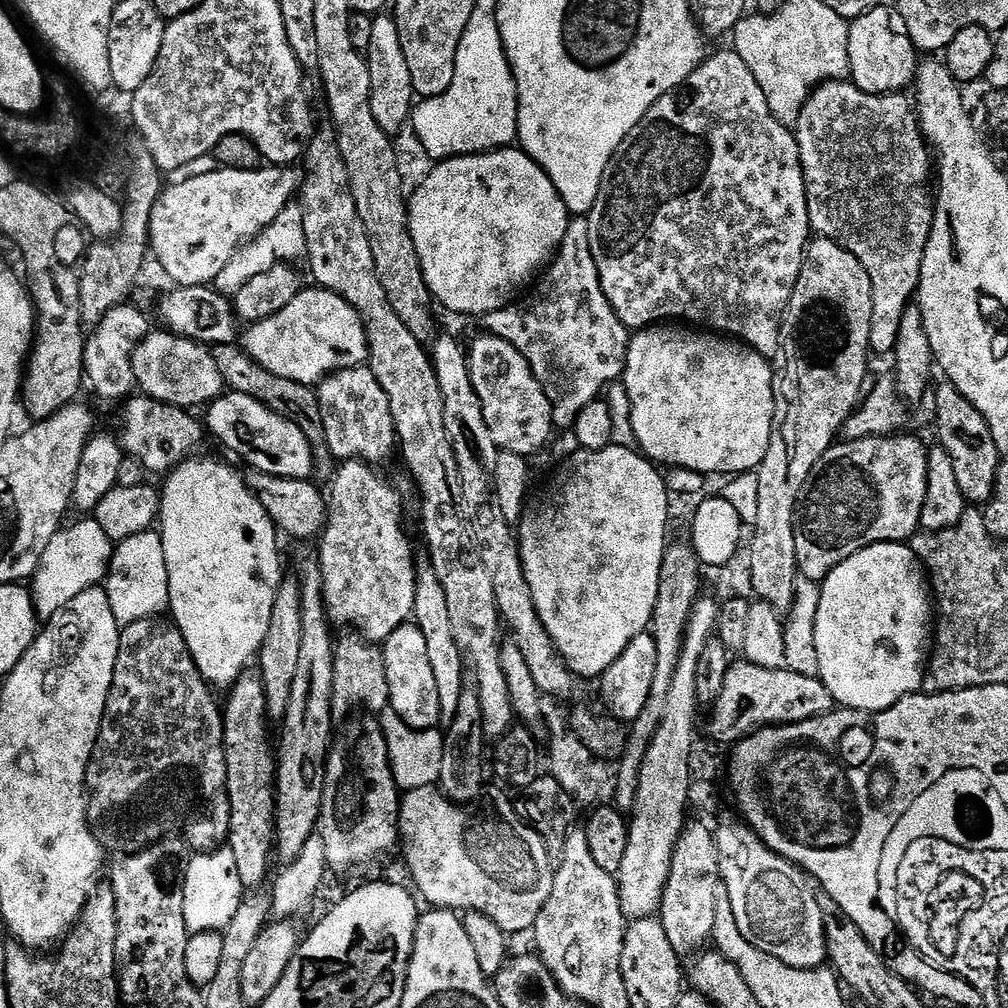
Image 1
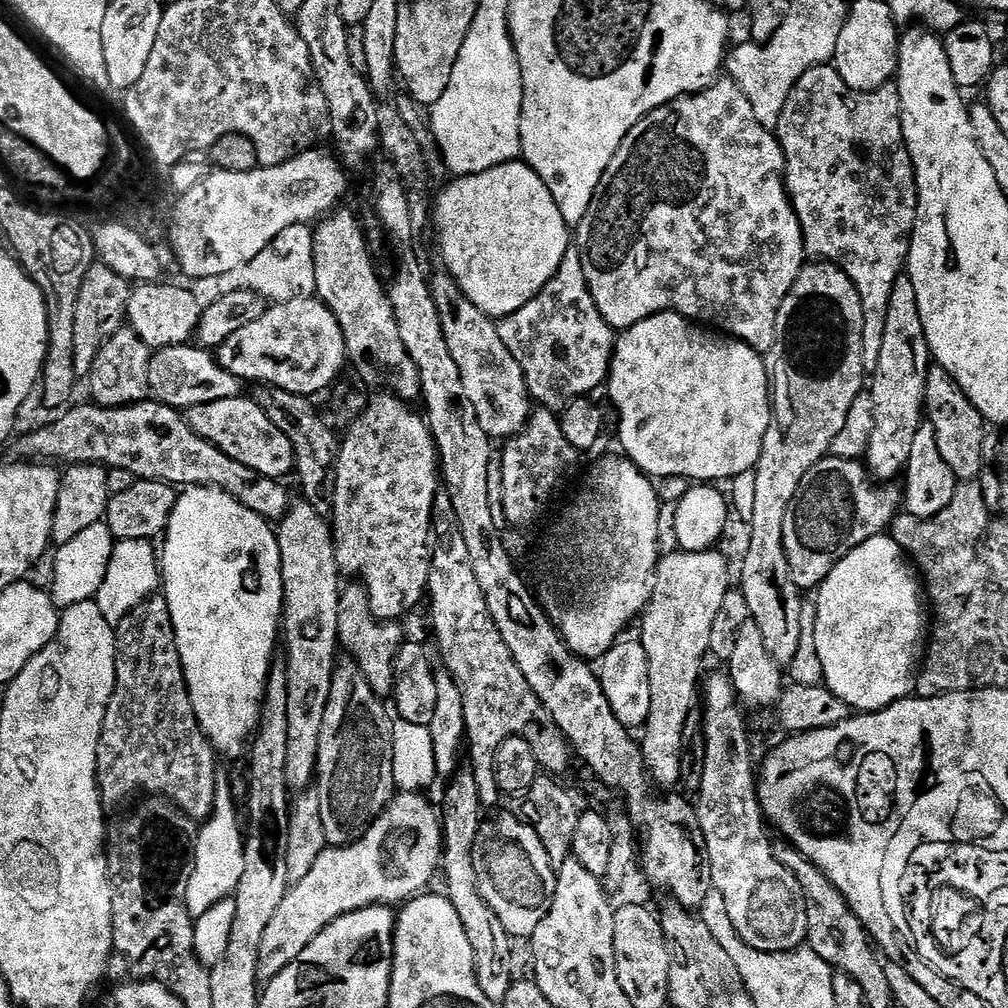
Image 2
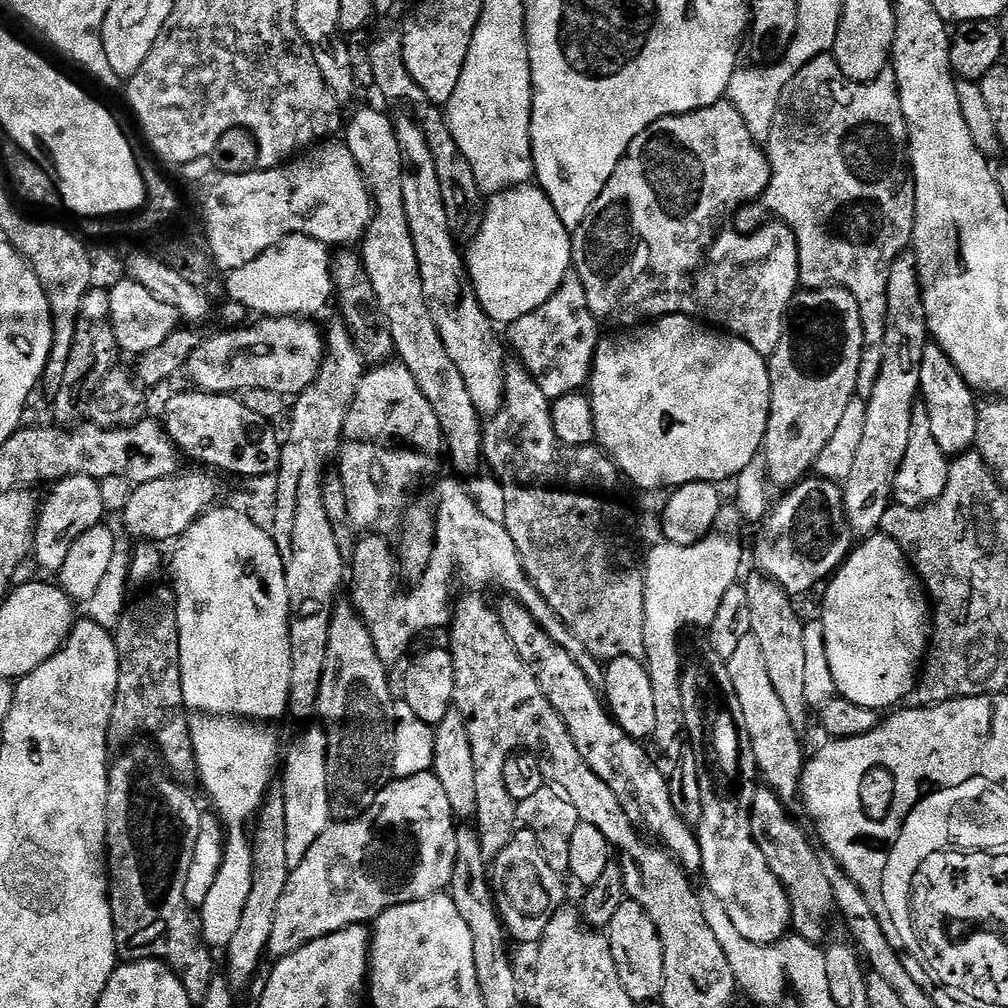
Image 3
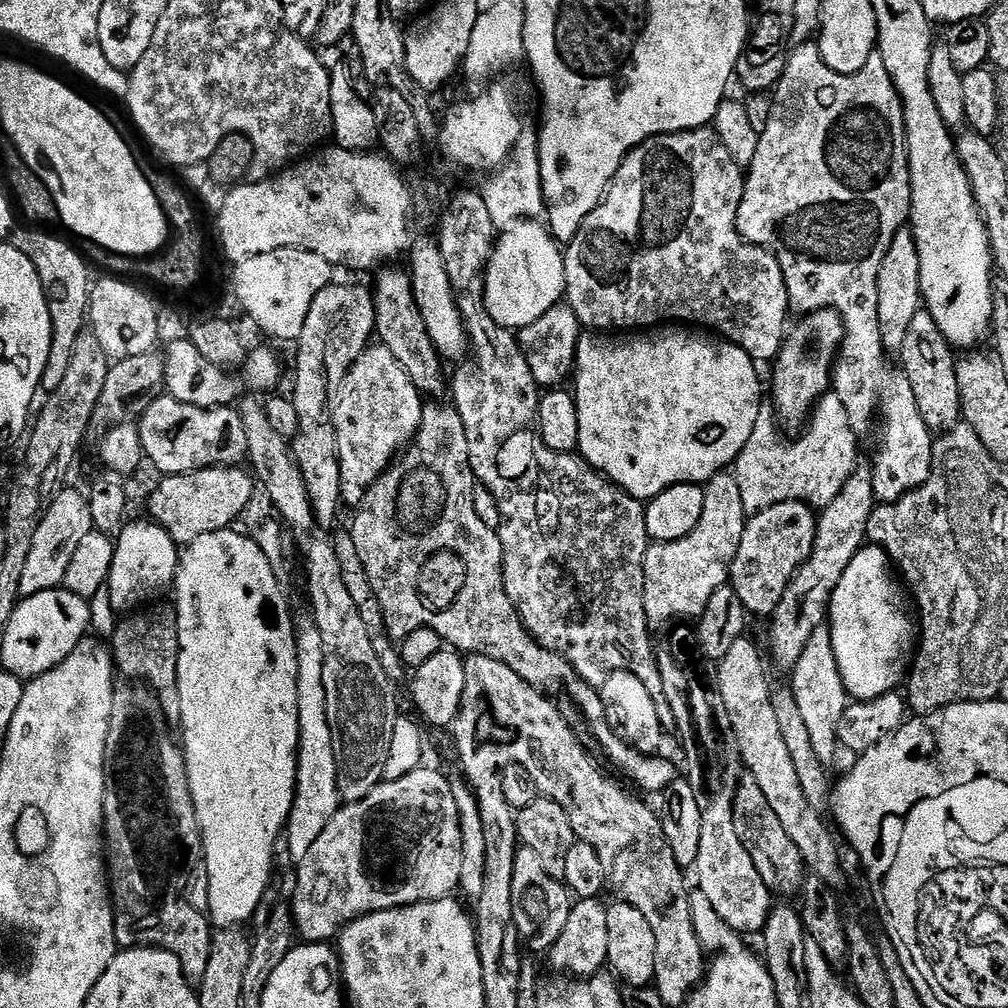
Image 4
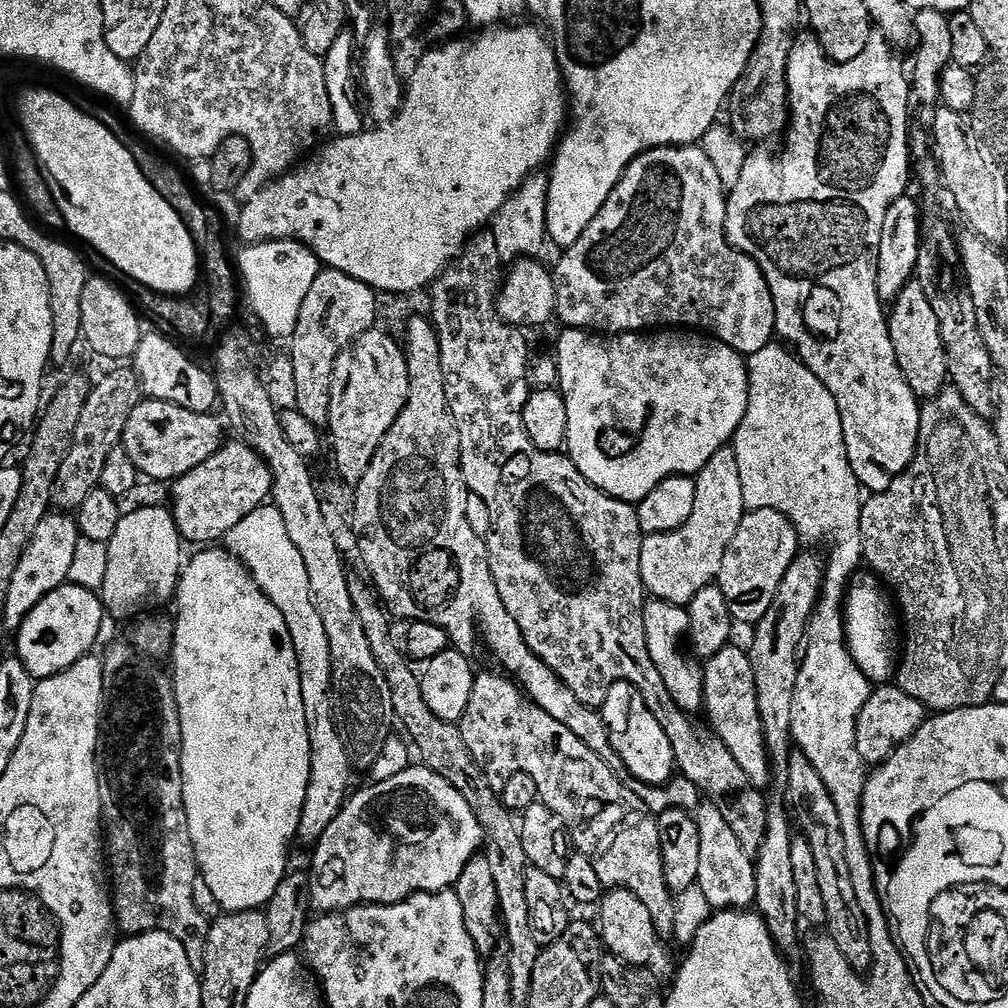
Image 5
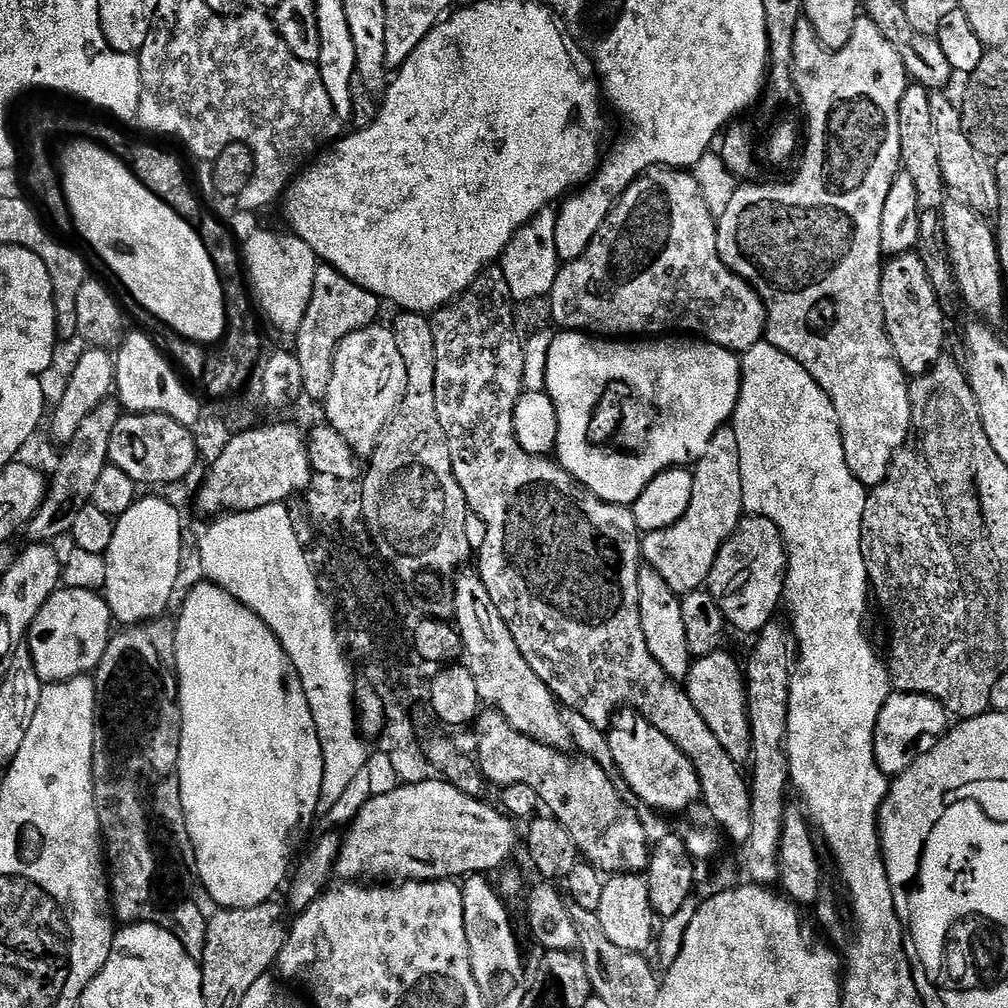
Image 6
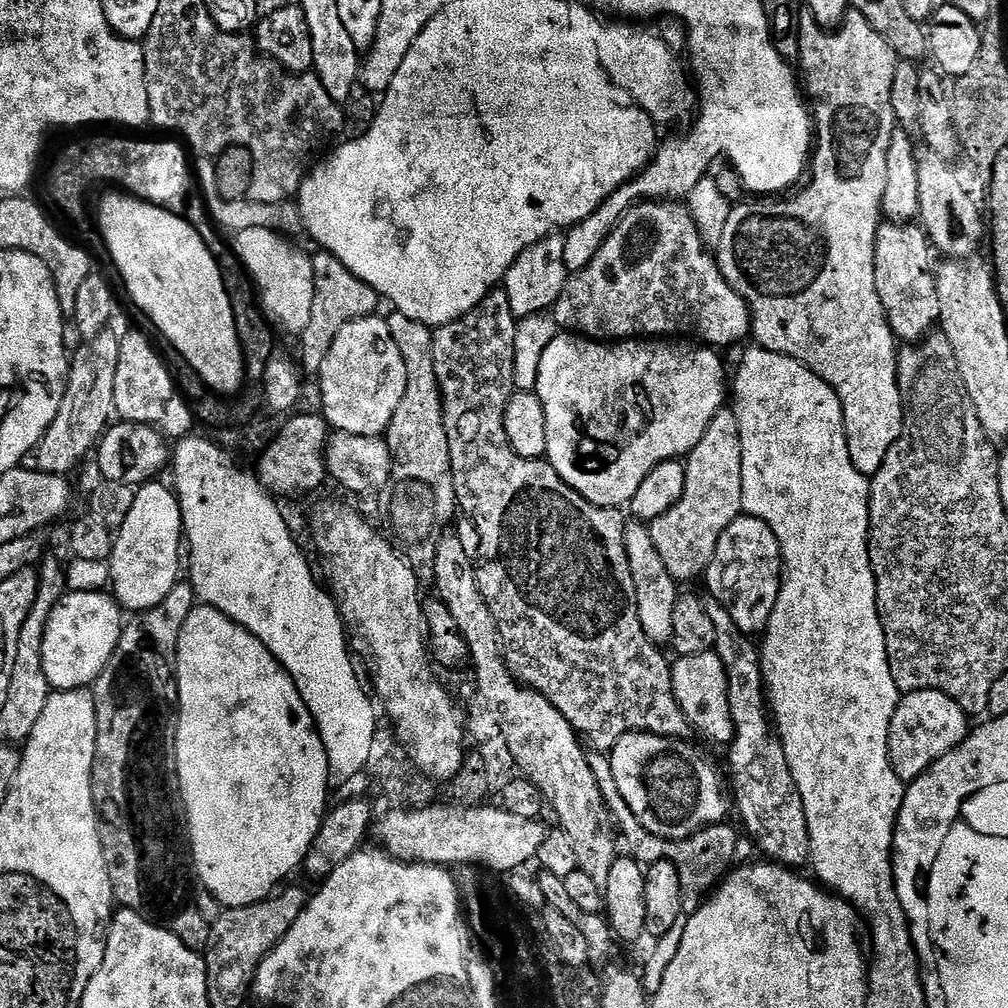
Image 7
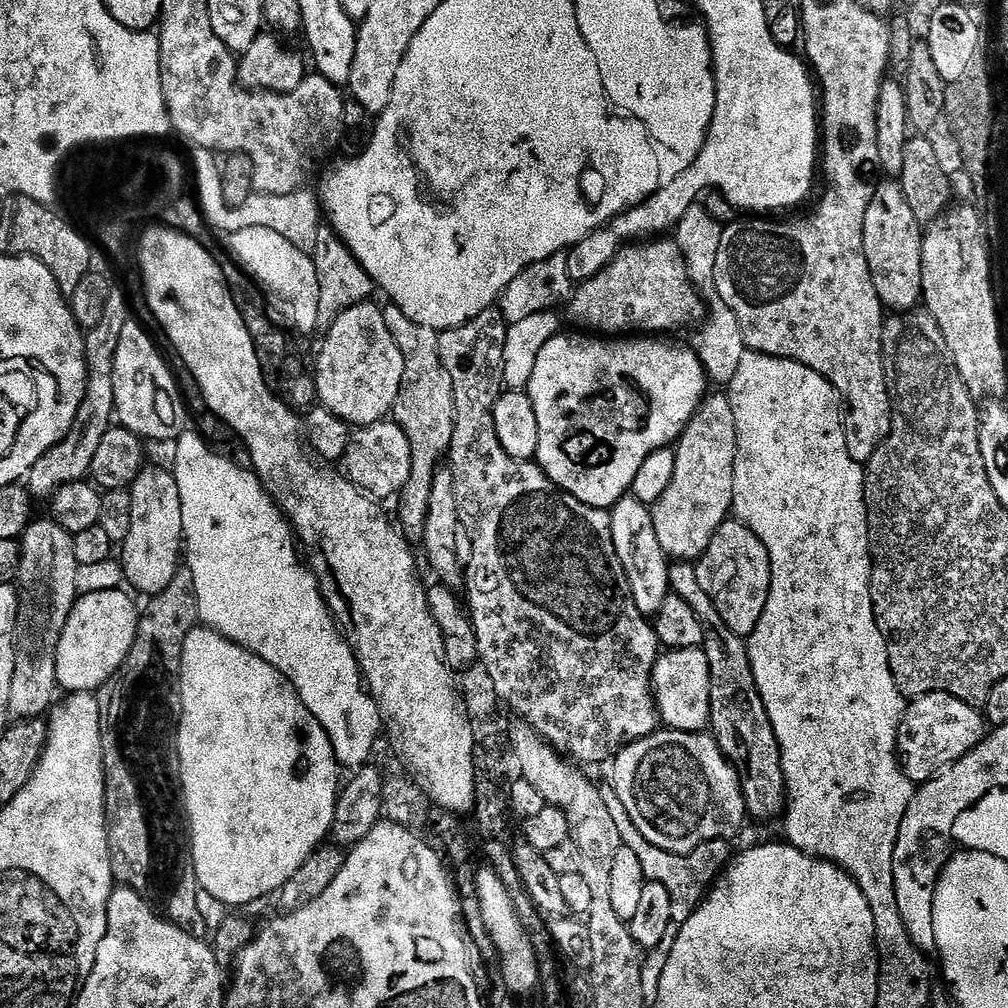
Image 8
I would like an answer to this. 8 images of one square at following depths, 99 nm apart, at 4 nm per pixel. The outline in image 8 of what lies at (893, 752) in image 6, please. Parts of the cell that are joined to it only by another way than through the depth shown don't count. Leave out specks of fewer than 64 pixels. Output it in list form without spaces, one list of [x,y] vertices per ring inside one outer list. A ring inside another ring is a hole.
[[[927,692],[925,696],[915,697],[905,707],[904,716],[900,719],[900,729],[896,732],[900,766],[914,786],[925,784],[970,754],[970,750],[977,748],[985,735],[986,720],[981,709],[972,708],[945,692]]]

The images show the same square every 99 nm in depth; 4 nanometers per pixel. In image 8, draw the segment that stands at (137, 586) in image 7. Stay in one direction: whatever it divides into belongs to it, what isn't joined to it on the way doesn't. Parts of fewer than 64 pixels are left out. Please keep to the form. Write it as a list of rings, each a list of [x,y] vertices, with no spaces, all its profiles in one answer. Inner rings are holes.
[[[145,467],[137,480],[130,485],[132,493],[132,525],[130,534],[122,545],[122,563],[124,578],[130,585],[133,584],[140,592],[145,592],[145,597],[157,596],[175,578],[182,564],[182,549],[184,542],[184,523],[182,522],[182,498],[178,494],[178,482],[171,471],[164,468]]]

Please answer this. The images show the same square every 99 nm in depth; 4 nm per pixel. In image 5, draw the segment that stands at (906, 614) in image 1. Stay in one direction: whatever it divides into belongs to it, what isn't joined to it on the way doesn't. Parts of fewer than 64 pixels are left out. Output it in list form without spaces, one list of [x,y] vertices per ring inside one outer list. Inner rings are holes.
[[[875,574],[867,575],[857,575],[847,589],[846,607],[843,609],[844,634],[848,652],[862,670],[864,677],[873,685],[880,686],[891,681],[898,671],[898,640],[896,644],[898,616],[894,611],[893,597],[882,583],[881,577]],[[892,608],[894,613],[892,613]]]

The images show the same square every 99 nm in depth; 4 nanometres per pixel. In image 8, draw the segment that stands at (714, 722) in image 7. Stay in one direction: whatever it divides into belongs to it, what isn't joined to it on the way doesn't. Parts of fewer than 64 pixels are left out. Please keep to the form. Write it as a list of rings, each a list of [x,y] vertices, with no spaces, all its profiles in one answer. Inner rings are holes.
[[[703,647],[674,648],[659,657],[652,671],[654,699],[662,720],[673,732],[703,733],[712,719],[710,662]]]

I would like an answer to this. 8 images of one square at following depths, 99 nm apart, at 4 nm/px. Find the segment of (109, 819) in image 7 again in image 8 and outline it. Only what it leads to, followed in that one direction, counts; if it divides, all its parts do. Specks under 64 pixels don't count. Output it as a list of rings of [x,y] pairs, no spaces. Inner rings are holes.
[[[187,570],[177,571],[175,578],[170,582],[170,586],[166,586],[166,590],[162,590],[157,596],[151,597],[147,603],[148,605],[145,608],[143,605],[140,612],[138,634],[136,635],[134,646],[126,658],[126,662],[122,662],[120,669],[112,675],[111,680],[102,689],[100,729],[102,730],[102,750],[104,751],[104,809],[108,819],[108,845],[112,855],[112,874],[121,885],[133,888],[143,900],[148,901],[165,920],[171,920],[186,934],[204,938],[209,935],[210,929],[206,926],[206,921],[202,918],[201,911],[198,910],[198,894],[202,889],[196,882],[195,871],[189,870],[189,861],[192,859],[192,834],[188,826],[188,813],[184,811],[184,801],[180,791],[180,755],[176,752],[178,708],[174,703],[174,693],[177,691],[178,684],[174,679],[173,673],[172,676],[168,673],[168,664],[172,664],[172,666],[179,665],[182,658],[182,646],[186,642],[190,630],[197,627],[198,624],[200,611],[198,610],[198,598],[194,590],[194,574]]]

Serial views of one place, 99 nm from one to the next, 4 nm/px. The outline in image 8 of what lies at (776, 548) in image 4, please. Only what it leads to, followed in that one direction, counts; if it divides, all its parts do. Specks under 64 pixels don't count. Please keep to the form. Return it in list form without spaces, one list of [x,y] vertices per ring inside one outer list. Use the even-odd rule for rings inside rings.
[[[732,518],[714,534],[710,546],[696,564],[698,582],[712,597],[723,623],[741,638],[747,638],[758,626],[766,610],[772,586],[772,563],[764,543],[746,525]]]

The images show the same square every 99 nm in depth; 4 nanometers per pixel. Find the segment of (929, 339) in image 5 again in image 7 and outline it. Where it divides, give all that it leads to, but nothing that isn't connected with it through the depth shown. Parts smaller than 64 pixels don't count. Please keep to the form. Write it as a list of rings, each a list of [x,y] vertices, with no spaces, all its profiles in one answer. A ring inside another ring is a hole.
[[[912,222],[881,223],[876,235],[878,298],[882,298],[882,310],[892,327],[892,333],[896,335],[897,341],[908,346],[925,339],[940,322],[940,299],[936,285],[938,272],[934,264],[932,268],[932,256],[932,241],[923,227]]]

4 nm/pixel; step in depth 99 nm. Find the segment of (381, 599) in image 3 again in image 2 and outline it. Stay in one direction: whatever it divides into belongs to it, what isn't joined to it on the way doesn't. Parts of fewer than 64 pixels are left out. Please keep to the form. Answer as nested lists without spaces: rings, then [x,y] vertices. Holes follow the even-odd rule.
[[[359,582],[343,589],[338,602],[338,634],[339,647],[344,648],[347,655],[362,670],[366,682],[370,682],[370,690],[381,698],[393,695],[396,683],[396,655],[400,652],[400,645],[405,643],[406,636],[399,627],[399,623],[391,620],[379,620],[370,610],[370,598],[364,585]]]

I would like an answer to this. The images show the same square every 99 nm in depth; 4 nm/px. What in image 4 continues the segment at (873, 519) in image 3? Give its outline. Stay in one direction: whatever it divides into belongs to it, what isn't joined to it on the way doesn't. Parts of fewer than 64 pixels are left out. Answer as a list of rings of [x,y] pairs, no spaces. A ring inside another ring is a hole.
[[[905,226],[898,230],[898,234],[894,234],[894,242],[890,242],[890,250],[886,250],[886,258],[882,258],[882,266],[878,270],[878,322],[885,352],[900,353],[906,330],[910,330],[910,322],[914,322],[921,308],[918,246],[912,237],[911,227]],[[857,466],[846,486],[842,486],[838,498],[823,505],[818,516],[812,553],[788,583],[786,594],[782,594],[776,611],[770,617],[772,656],[778,663],[795,666],[798,658],[802,658],[802,650],[806,650],[806,642],[810,642],[810,634],[814,634],[814,630],[825,623],[832,595],[838,582],[842,582],[842,574],[846,574],[846,566],[850,566],[854,554],[865,547],[870,514],[877,503],[871,467]]]

